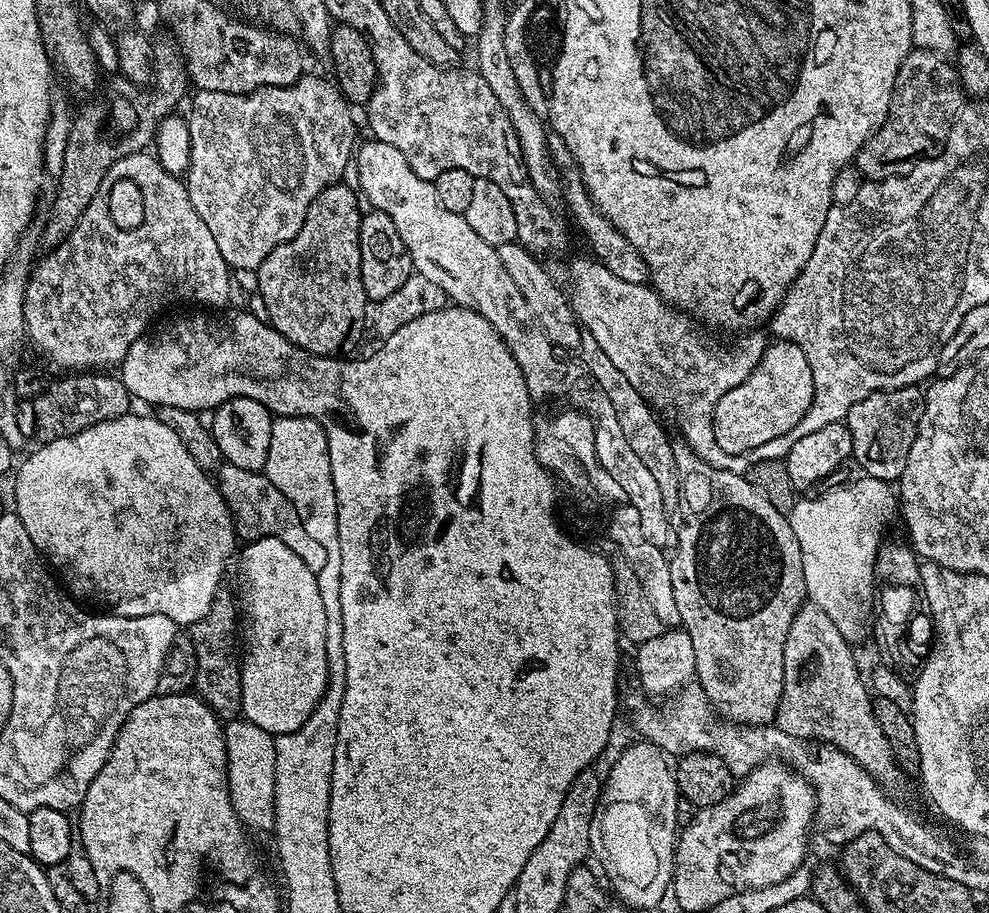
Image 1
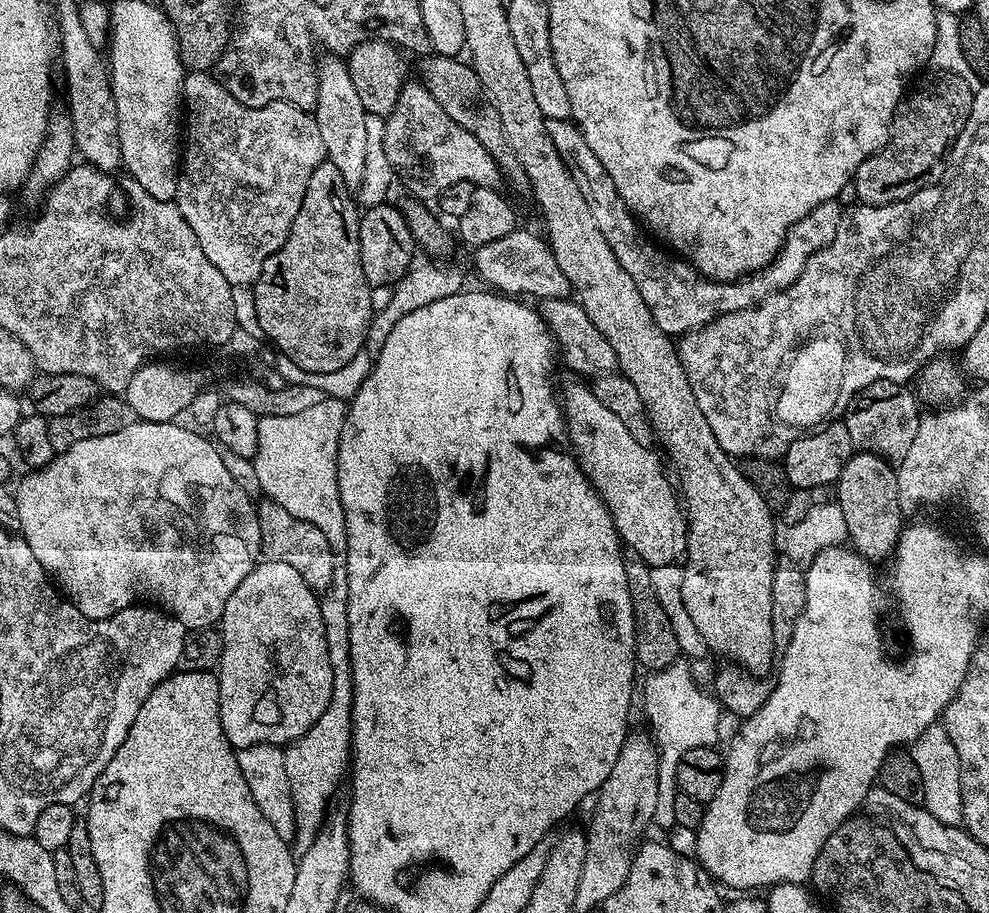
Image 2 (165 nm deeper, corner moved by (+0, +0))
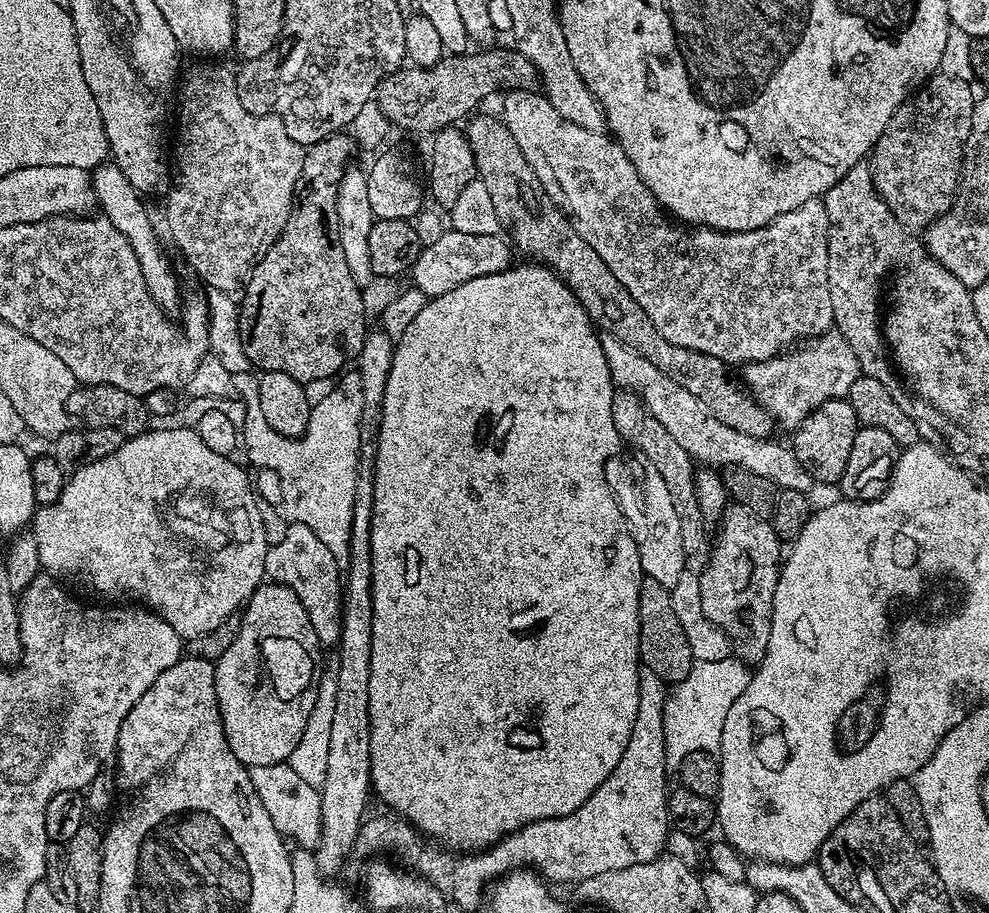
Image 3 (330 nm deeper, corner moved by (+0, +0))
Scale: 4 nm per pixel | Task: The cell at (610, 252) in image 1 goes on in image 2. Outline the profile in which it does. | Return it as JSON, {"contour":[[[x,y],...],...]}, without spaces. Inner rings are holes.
{"contour":[[[571,119],[548,121],[548,133],[550,142],[554,142],[558,154],[562,154],[562,162],[566,162],[572,177],[586,194],[594,222],[598,222],[598,230],[602,230],[606,242],[610,242],[614,258],[618,258],[618,262],[622,262],[622,270],[634,278],[634,286],[638,288],[638,294],[642,294],[642,302],[646,302],[650,308],[654,322],[658,322],[660,329],[673,338],[679,338],[685,332],[693,332],[696,328],[704,328],[725,312],[739,312],[742,308],[753,307],[754,302],[788,288],[802,274],[806,262],[810,262],[814,253],[825,248],[834,234],[838,234],[841,201],[827,200],[822,202],[822,206],[814,206],[806,218],[802,218],[788,231],[779,254],[765,268],[739,280],[709,280],[679,255],[668,250],[659,252],[655,248],[657,245],[642,231],[626,202],[622,202],[618,190],[614,190],[614,182],[610,182],[610,174],[606,174],[602,162],[594,158],[590,146],[586,146],[586,138],[582,138],[579,128]]]}

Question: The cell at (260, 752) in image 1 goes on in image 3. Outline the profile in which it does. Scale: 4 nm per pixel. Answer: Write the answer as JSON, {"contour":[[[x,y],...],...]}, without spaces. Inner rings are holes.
{"contour":[[[287,762],[249,767],[248,773],[250,782],[254,782],[254,794],[258,794],[262,806],[266,806],[266,814],[270,814],[270,822],[274,822],[274,826],[280,831],[280,835],[284,837],[285,841],[291,842],[296,848],[309,850],[317,848],[322,838],[322,802],[318,789],[310,786],[310,782],[305,782],[299,774],[294,774],[294,770]]]}

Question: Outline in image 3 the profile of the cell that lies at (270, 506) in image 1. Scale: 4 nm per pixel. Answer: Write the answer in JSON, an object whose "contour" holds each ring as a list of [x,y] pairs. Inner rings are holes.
{"contour":[[[289,523],[280,541],[269,543],[266,554],[265,577],[273,584],[284,584],[294,594],[314,626],[314,634],[321,646],[335,645],[340,639],[340,609],[342,607],[342,570],[334,562],[334,554],[326,550],[325,544],[310,526]]]}

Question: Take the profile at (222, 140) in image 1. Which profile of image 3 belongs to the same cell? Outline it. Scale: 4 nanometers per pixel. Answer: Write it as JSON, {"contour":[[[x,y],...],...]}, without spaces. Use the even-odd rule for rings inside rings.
{"contour":[[[200,64],[183,73],[178,88],[180,125],[176,128],[176,158],[170,164],[168,228],[188,264],[214,291],[236,294],[252,275],[252,267],[274,246],[292,209],[292,195],[302,174],[305,145],[286,134],[277,116],[247,112],[236,96],[233,69],[220,64]]]}

